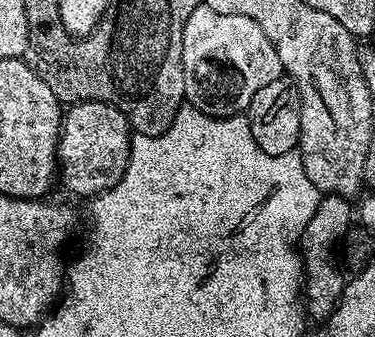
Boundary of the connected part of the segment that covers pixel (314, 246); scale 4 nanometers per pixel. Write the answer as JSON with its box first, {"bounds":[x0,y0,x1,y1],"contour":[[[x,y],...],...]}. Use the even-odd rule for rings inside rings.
{"bounds":[300,194,356,321],"contour":[[[323,194],[318,200],[316,213],[312,213],[312,221],[308,221],[302,234],[300,254],[304,276],[304,310],[311,320],[318,319],[314,321],[325,321],[334,312],[334,307],[340,301],[342,291],[347,285],[347,280],[342,279],[343,268],[336,252],[356,219],[355,208],[352,203],[350,207],[350,203],[351,200],[347,196]]]}

